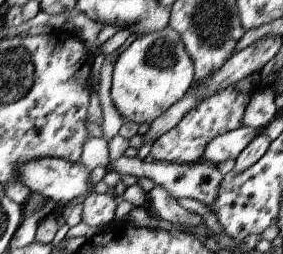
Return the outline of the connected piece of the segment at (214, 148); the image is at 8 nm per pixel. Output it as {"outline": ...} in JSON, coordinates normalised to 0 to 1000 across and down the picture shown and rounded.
{"outline":[[[848,500],[781,528],[728,567],[714,630],[770,650],[809,626],[834,626],[922,516]]]}

